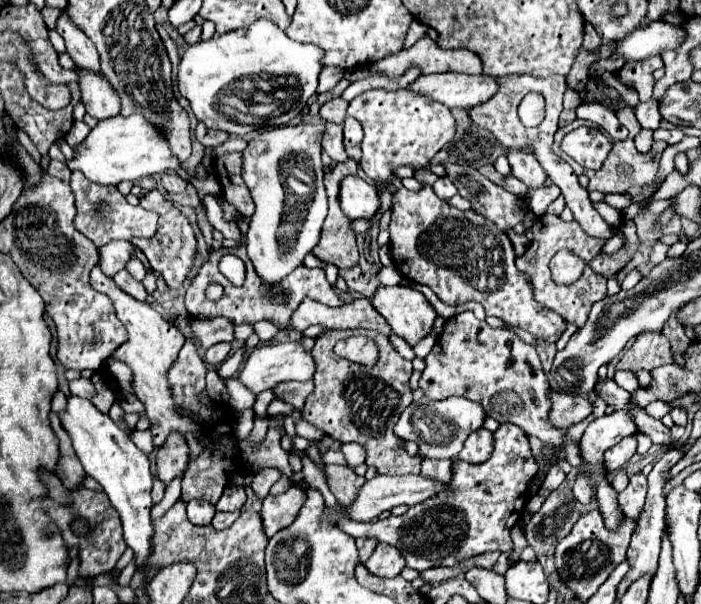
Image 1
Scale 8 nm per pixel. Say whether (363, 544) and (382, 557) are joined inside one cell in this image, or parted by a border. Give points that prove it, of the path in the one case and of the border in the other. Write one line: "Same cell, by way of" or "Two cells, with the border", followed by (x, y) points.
Two cells, with the border (364, 564), (370, 558), (370, 555), (372, 555), (374, 549), (379, 545), (379, 543)

